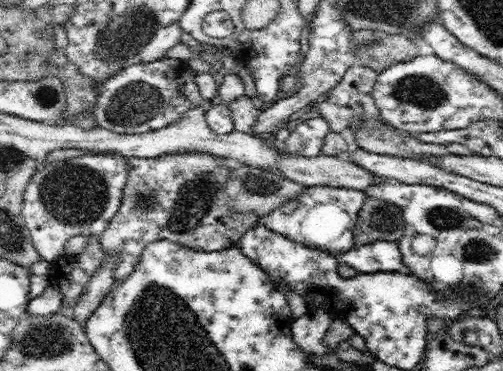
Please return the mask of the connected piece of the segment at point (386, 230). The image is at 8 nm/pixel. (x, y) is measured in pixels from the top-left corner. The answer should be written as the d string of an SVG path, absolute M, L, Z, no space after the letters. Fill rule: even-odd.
M367 197L358 212L354 241L356 245L368 244L376 240L398 242L404 230L405 219L399 206Z

